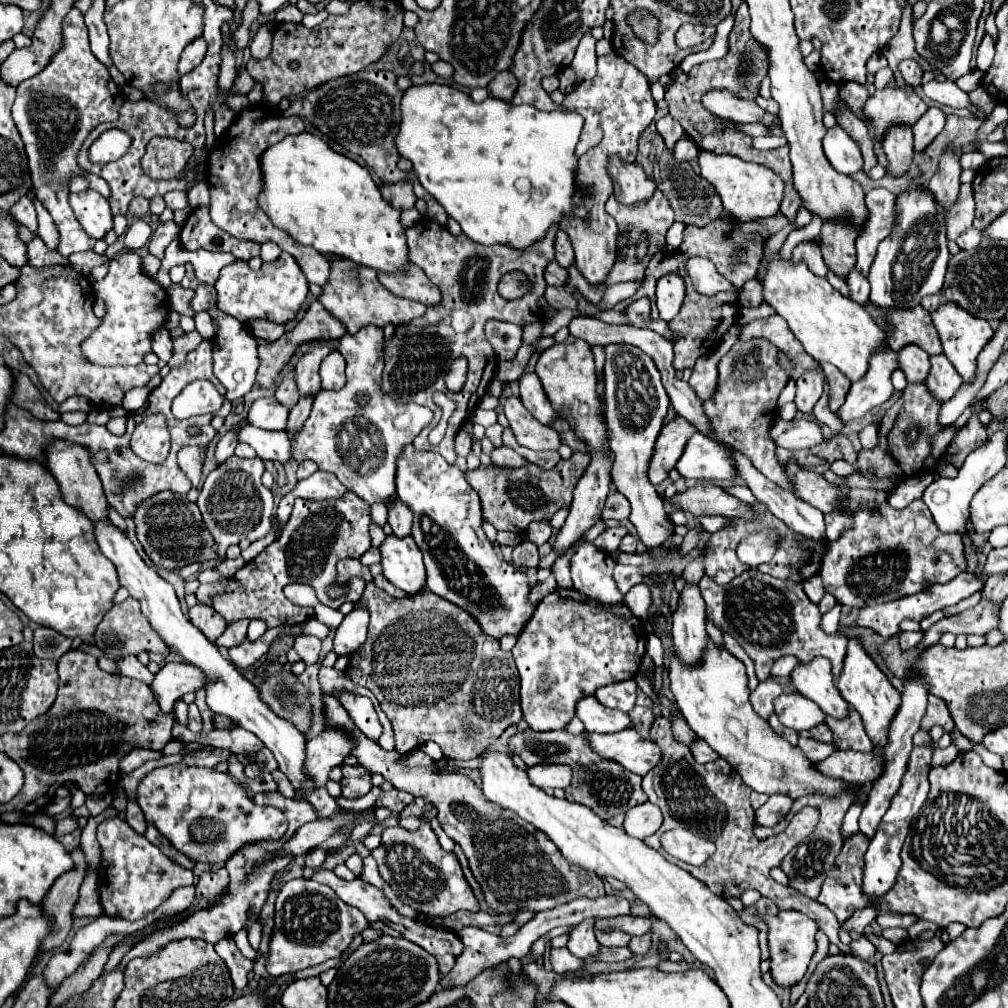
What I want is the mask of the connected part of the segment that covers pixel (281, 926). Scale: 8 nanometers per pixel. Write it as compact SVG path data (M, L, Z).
M306 878L290 880L280 888L276 900L276 926L266 968L272 976L282 976L318 966L330 958L340 958L352 938L368 926L364 914L342 902L332 888Z

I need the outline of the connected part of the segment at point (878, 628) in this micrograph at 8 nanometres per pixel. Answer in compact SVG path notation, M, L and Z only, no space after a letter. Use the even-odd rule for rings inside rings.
M962 572L962 574L958 574L952 582L934 584L934 586L930 586L928 590L918 592L918 594L912 594L912 596L908 596L908 598L900 598L900 600L896 600L896 602L886 602L886 604L876 604L876 606L866 606L866 608L860 610L860 614L858 614L858 618L852 622L852 626L870 628L870 630L874 630L874 632L880 634L880 636L890 638L890 636L894 636L894 634L900 632L898 626L900 626L902 620L910 618L910 620L918 620L918 622L920 622L922 618L930 616L932 612L942 610L942 608L948 608L948 606L954 606L954 604L958 604L960 600L972 596L972 594L978 592L982 586L984 586L984 582L982 582L980 578L976 578L976 576L968 578L968 574Z

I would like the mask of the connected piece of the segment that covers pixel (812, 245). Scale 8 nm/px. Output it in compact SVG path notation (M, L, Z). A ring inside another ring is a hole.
M816 240L800 242L800 244L794 248L792 258L794 258L796 262L806 262L808 268L810 268L816 276L826 276L826 272L828 272L828 268L824 266L822 254L820 254L820 244L818 244Z

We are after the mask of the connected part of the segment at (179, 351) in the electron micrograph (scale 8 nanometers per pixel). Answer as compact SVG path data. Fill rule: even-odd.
M194 330L194 332L184 332L182 336L174 338L174 356L170 358L168 366L170 366L170 368L174 368L174 366L184 364L186 354L188 354L190 350L194 350L200 342L202 342L202 338L200 338L200 334L198 334L196 330Z

